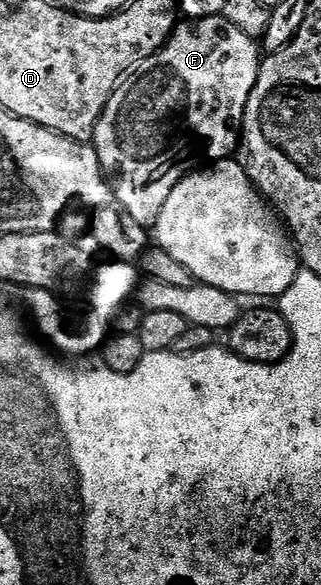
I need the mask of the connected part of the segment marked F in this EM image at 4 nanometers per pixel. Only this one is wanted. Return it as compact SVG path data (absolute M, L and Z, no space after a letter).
M221 16L179 21L173 34L148 60L139 64L137 72L123 78L118 90L108 100L96 124L94 151L102 165L112 191L112 198L122 212L145 228L158 222L164 203L172 196L172 188L203 164L229 159L239 149L244 112L248 96L258 83L260 46L236 24Z

